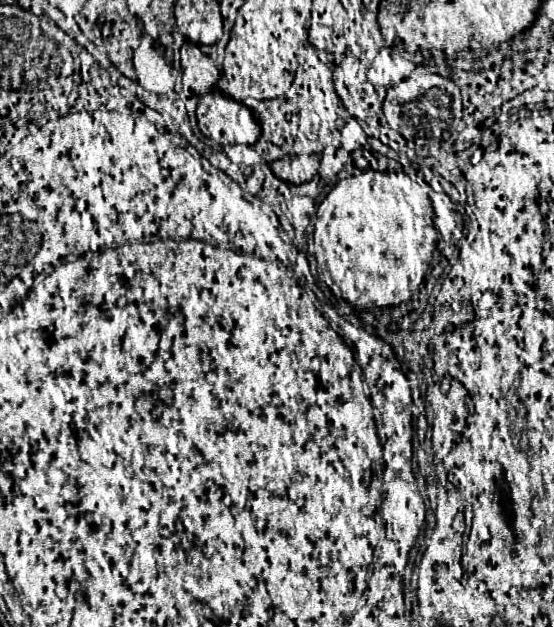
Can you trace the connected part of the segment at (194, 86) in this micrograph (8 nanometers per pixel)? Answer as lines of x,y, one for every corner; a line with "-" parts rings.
193,42
183,44
181,48
181,68
183,84
195,94
209,94
217,88
219,70

